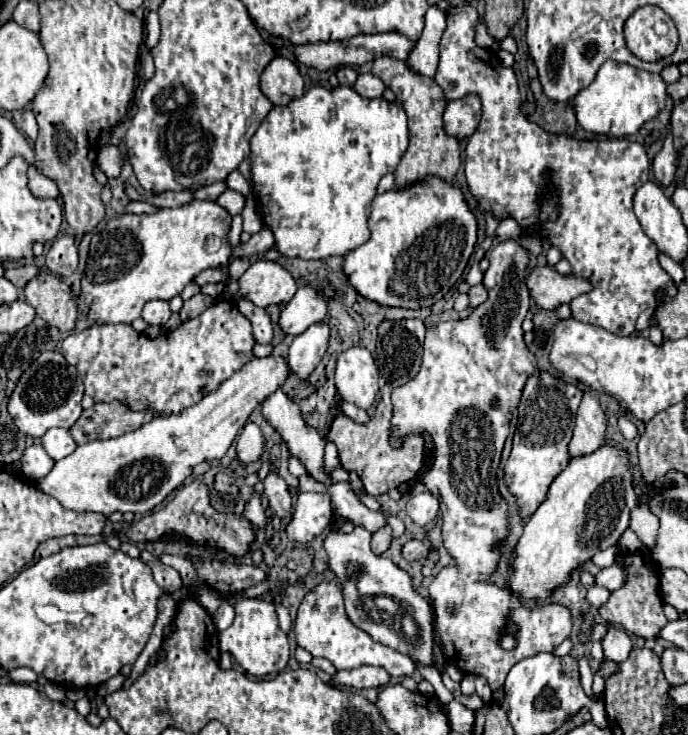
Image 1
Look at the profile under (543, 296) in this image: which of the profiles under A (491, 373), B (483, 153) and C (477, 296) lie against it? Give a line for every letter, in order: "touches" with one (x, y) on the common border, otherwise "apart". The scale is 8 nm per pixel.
A: touches (527, 284)
B: touches (587, 292)
C: apart

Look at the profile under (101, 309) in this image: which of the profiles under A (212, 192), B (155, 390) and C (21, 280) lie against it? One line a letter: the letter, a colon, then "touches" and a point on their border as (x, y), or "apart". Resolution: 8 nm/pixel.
A: touches (204, 199)
B: touches (115, 323)
C: apart

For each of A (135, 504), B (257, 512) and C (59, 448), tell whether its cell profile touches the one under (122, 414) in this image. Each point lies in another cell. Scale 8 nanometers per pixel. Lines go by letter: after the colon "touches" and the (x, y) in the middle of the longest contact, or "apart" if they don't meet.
A: touches (119, 436)
B: apart
C: touches (72, 437)

